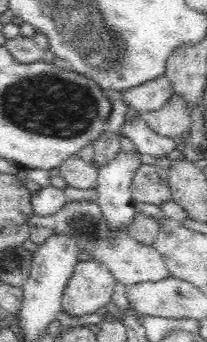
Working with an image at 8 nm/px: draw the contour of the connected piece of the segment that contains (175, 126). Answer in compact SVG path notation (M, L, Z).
M173 94L164 107L156 111L138 113L138 116L159 136L179 140L181 134L188 132L191 126L191 109L182 96Z

